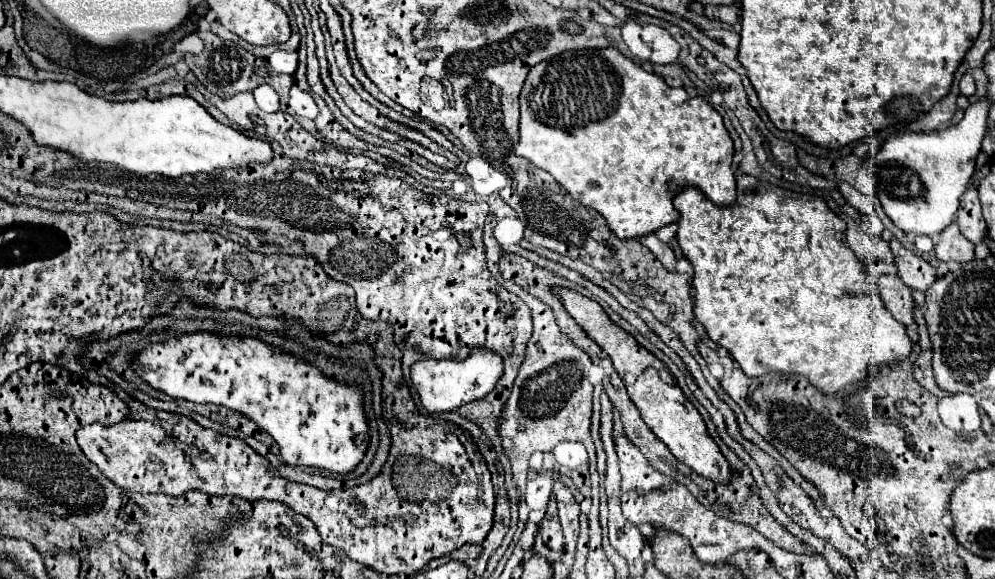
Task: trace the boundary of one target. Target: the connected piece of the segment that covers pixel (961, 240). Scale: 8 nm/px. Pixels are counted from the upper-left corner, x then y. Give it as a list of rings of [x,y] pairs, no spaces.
[[[952,223],[944,233],[940,233],[940,239],[936,243],[936,257],[944,263],[956,261],[956,263],[968,263],[974,259],[974,245],[960,233],[958,225]]]

